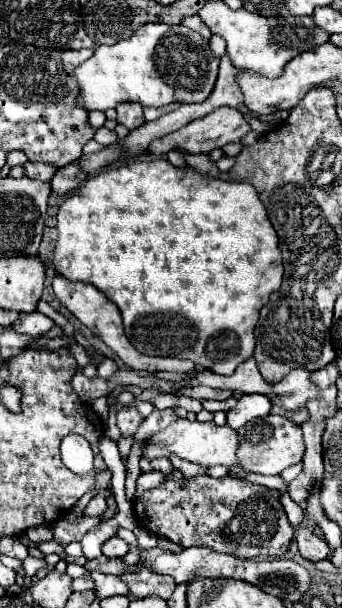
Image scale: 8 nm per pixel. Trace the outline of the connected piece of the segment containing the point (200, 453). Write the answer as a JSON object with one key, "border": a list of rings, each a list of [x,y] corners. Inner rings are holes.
{"border":[[[178,419],[178,421],[170,423],[164,431],[154,433],[150,439],[146,439],[142,443],[142,457],[152,461],[152,459],[158,459],[158,457],[178,455],[180,459],[194,461],[194,463],[200,463],[200,465],[206,465],[206,467],[212,467],[212,465],[232,467],[232,465],[238,463],[236,447],[238,447],[238,435],[228,425],[218,427],[214,423],[198,423],[198,421],[192,423],[188,419]]]}

